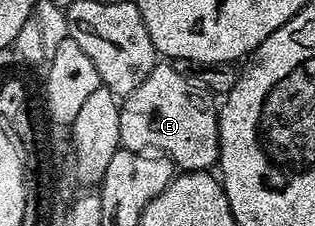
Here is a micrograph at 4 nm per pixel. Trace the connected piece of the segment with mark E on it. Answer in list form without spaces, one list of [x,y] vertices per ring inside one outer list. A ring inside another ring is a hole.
[[[157,65],[134,92],[121,99],[119,137],[121,147],[138,153],[160,153],[173,160],[181,171],[209,171],[218,166],[219,121],[218,108],[208,94],[194,80],[176,71],[173,65]]]

